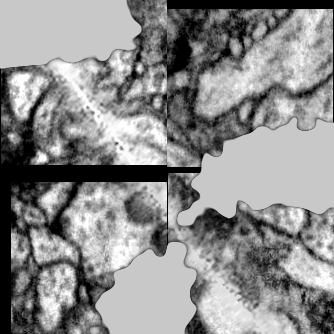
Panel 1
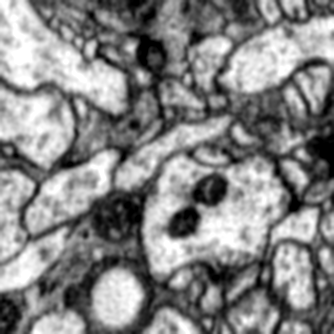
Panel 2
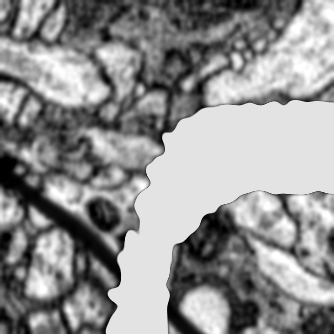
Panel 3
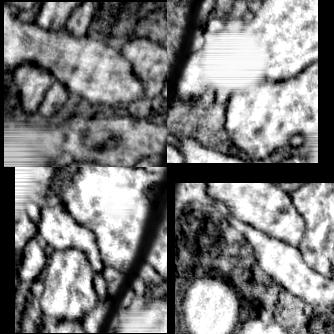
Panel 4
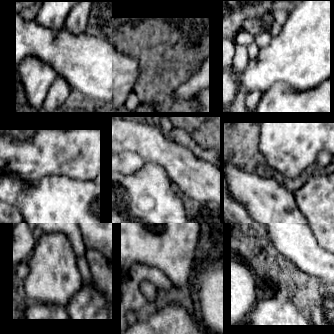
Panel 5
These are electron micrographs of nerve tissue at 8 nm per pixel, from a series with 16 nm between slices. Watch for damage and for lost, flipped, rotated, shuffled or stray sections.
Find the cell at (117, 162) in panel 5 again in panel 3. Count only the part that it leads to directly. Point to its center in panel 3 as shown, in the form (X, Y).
(110, 178)

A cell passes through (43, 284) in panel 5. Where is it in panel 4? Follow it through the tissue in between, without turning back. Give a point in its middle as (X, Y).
(68, 290)

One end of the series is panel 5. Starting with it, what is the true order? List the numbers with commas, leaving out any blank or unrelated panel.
5, 4, 3, 2, 1

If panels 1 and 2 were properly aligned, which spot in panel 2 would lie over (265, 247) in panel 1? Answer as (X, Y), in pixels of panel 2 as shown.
(62, 249)

